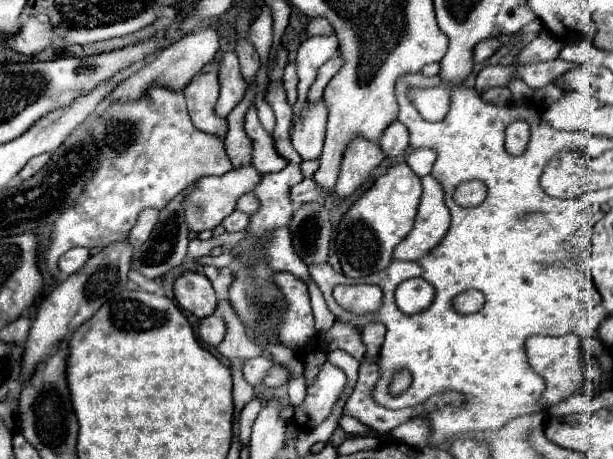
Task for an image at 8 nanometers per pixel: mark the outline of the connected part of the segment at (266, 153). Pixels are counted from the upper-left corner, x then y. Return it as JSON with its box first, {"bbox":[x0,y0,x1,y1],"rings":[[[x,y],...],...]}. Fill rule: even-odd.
{"bbox":[245,104,287,174],"rings":[[[255,104],[249,106],[245,114],[245,132],[253,142],[253,166],[261,174],[273,174],[281,168],[287,166],[287,160],[283,160],[275,150],[273,150],[273,138],[267,134],[257,118],[257,108]]]}

